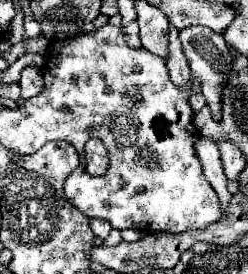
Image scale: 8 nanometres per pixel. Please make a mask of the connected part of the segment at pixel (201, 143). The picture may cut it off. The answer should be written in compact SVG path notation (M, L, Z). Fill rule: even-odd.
M200 137L198 143L196 143L196 155L202 163L202 171L204 171L204 177L208 179L208 183L212 185L212 189L216 191L218 199L220 199L220 207L222 207L222 213L226 215L226 205L230 203L232 195L230 191L226 189L228 185L228 179L222 171L222 165L220 165L220 151L216 147L216 143L212 139L206 139L206 137Z

